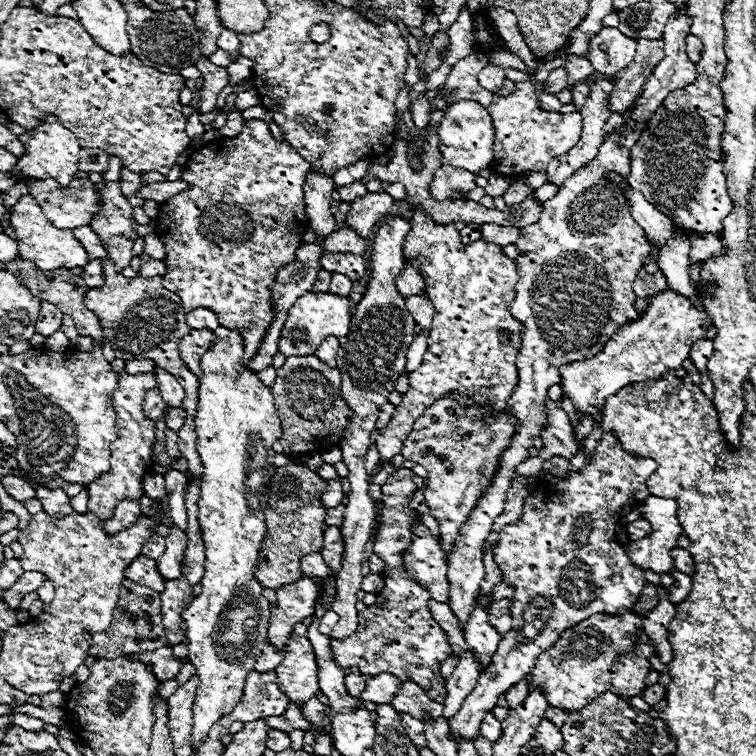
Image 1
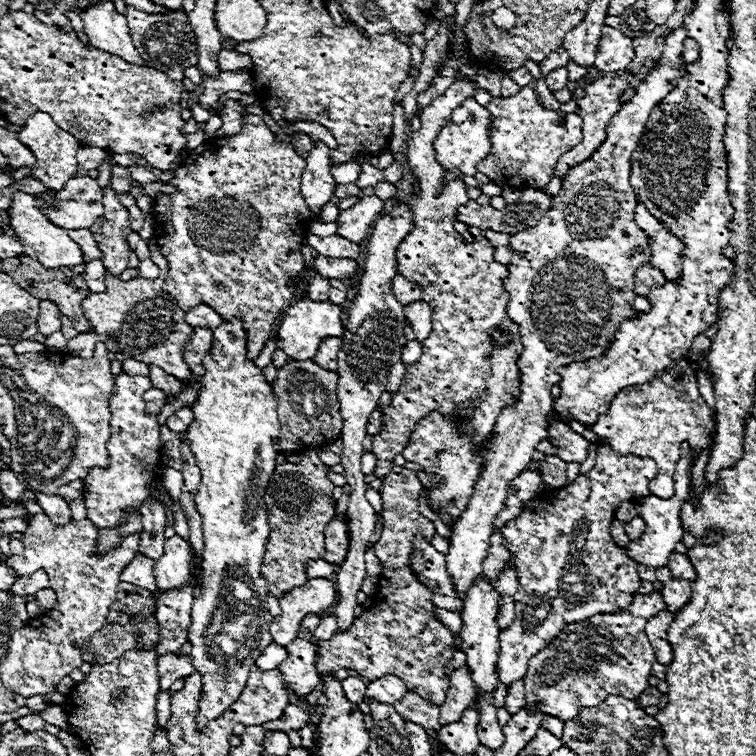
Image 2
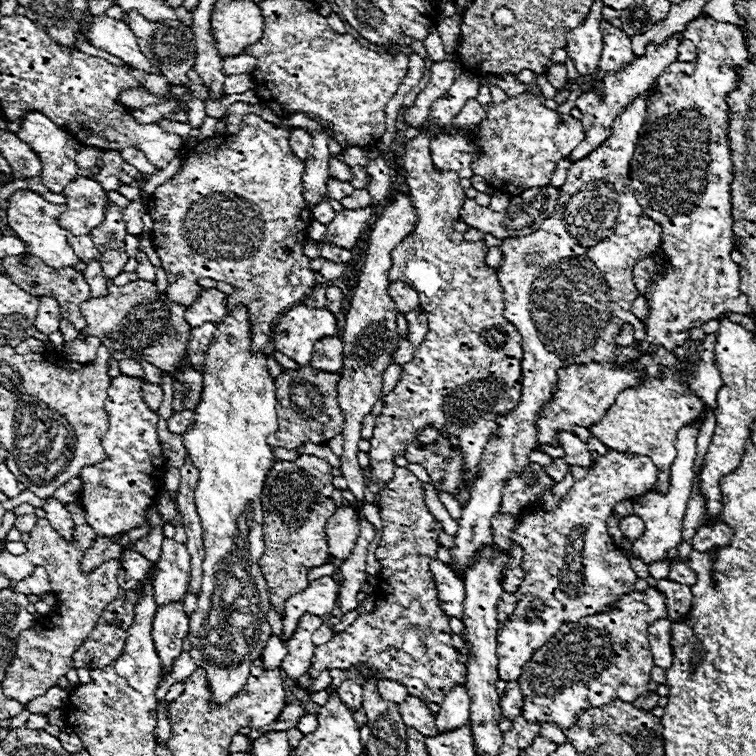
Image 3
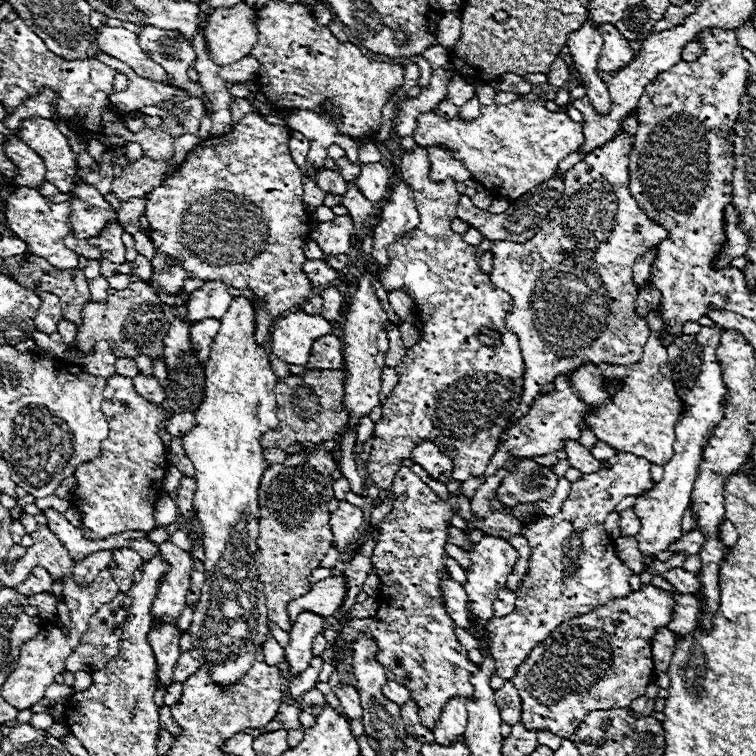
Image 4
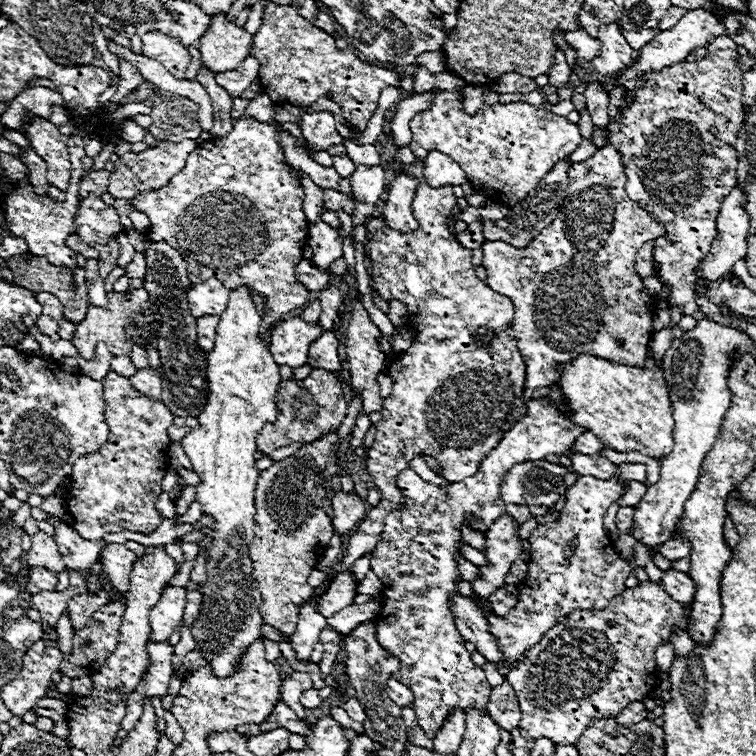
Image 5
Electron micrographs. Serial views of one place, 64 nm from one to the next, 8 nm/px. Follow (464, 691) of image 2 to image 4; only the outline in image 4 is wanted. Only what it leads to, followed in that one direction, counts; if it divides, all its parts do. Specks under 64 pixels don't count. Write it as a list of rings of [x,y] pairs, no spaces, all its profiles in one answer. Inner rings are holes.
[[[456,698],[444,706],[444,712],[434,728],[434,736],[438,744],[442,746],[452,744],[464,734],[464,728],[466,728],[466,706],[464,704],[466,704],[464,700]]]

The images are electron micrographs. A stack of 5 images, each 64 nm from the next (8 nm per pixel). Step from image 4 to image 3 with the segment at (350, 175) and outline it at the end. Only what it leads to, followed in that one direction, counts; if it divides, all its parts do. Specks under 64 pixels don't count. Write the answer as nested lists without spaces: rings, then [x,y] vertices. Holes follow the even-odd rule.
[[[350,166],[350,172],[352,172],[352,178],[348,180],[355,189],[363,189],[370,181],[370,176],[366,174],[366,168],[364,166]]]

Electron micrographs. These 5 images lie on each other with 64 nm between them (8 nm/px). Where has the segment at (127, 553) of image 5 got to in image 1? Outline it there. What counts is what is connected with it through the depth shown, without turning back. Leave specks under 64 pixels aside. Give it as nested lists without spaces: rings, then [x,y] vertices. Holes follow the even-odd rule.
[[[138,556],[136,560],[132,560],[132,564],[128,566],[128,570],[124,570],[124,576],[136,584],[148,586],[156,592],[164,590],[164,580],[160,580],[160,574],[156,572],[156,562],[146,558],[146,556]]]

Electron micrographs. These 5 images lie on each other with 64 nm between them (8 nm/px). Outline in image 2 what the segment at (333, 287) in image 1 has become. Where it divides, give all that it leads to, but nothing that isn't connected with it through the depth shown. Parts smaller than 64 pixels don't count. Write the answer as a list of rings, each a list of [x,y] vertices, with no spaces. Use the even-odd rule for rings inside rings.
[[[330,280],[328,300],[330,300],[332,304],[342,304],[342,302],[346,300],[346,286],[342,284],[342,280]]]

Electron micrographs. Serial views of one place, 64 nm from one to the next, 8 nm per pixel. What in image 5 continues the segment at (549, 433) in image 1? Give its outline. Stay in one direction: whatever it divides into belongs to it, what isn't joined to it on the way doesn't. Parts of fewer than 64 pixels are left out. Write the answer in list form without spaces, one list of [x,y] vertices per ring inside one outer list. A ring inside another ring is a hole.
[[[576,454],[572,458],[572,470],[576,470],[578,476],[594,476],[598,480],[610,480],[616,476],[616,464],[610,462],[604,456],[584,456]]]

